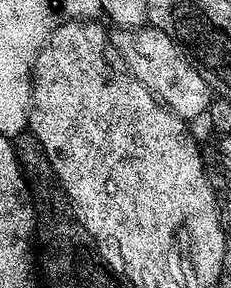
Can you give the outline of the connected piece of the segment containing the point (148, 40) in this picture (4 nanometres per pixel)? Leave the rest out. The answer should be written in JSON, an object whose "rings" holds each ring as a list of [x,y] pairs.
{"rings":[[[121,28],[116,31],[117,35],[112,35],[111,42],[121,53],[120,61],[123,63],[124,69],[128,70],[134,78],[137,78],[148,90],[157,97],[158,102],[168,106],[173,114],[186,120],[194,120],[206,113],[211,101],[211,87],[207,81],[206,75],[197,69],[196,65],[191,61],[188,53],[182,47],[173,41],[171,36],[167,36],[162,30],[154,30],[152,28]]]}

